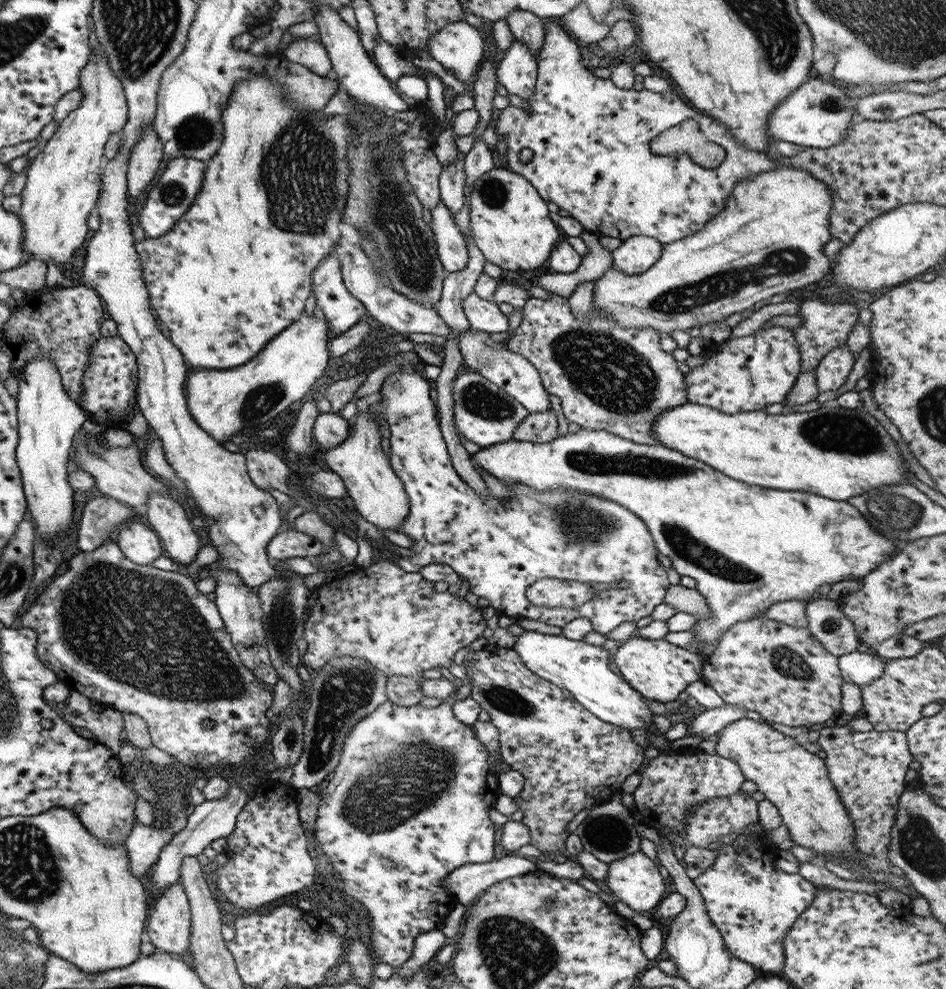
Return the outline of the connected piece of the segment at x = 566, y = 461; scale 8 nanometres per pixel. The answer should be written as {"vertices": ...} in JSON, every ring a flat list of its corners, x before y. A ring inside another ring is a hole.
{"vertices":[[580,428,575,433,567,432,565,435,558,436,545,443,509,440,481,447,476,453,470,454,469,457,470,463,474,468,481,468,481,470,484,470,487,474,491,474,491,476,494,476,497,480,501,480,503,484,516,484,516,482,518,482,518,484,524,484,537,492,560,488,561,490,574,490,574,492,594,494,595,496,600,496,605,500,610,500,622,506,629,512,632,512,639,520,642,520,649,531,656,551,669,559,673,570,675,570,677,574,695,580,695,590,703,596,703,600,705,600,705,604,707,604,707,608,709,608,709,615,707,615,707,617,695,619,695,624,691,627,691,630,696,636,695,641,691,643,691,647,685,647,687,652,694,652,698,655,700,654,700,648,703,644,719,642,721,633,729,629,729,626,733,626,735,622,745,622,747,620,753,620,753,618,756,617,763,617,765,610,767,610,771,604,775,604,775,602,807,602,816,597,817,589,823,584,831,585,843,580,851,580,851,578,855,578,855,580,863,578,863,575,866,575,876,564,884,561,896,549,896,546,902,542,901,540,892,540,892,538,877,534,874,528,871,528,869,524,867,524,867,521,857,512,857,509,851,506,847,501,831,500,830,498,823,498,823,496,799,490,773,490,745,484,744,482,733,480,721,474,708,464,687,458,680,454,680,452,669,450,658,444,635,444,630,440,625,440,623,437,619,438,606,430]]}

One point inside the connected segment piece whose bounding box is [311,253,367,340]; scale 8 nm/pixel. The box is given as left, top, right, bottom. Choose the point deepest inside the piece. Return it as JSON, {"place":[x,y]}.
{"place":[341,310]}

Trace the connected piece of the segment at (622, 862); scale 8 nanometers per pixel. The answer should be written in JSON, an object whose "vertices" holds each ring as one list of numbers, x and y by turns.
{"vertices":[[639,850,606,866,607,888,634,912,651,913,666,895,657,866]]}

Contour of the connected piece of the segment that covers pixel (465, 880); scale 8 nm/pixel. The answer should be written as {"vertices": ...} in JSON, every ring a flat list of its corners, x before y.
{"vertices":[[503,856,487,863,467,864,452,870,442,882,444,889,451,893,457,903,467,905,491,885,506,878,521,876,537,869,530,858]]}

